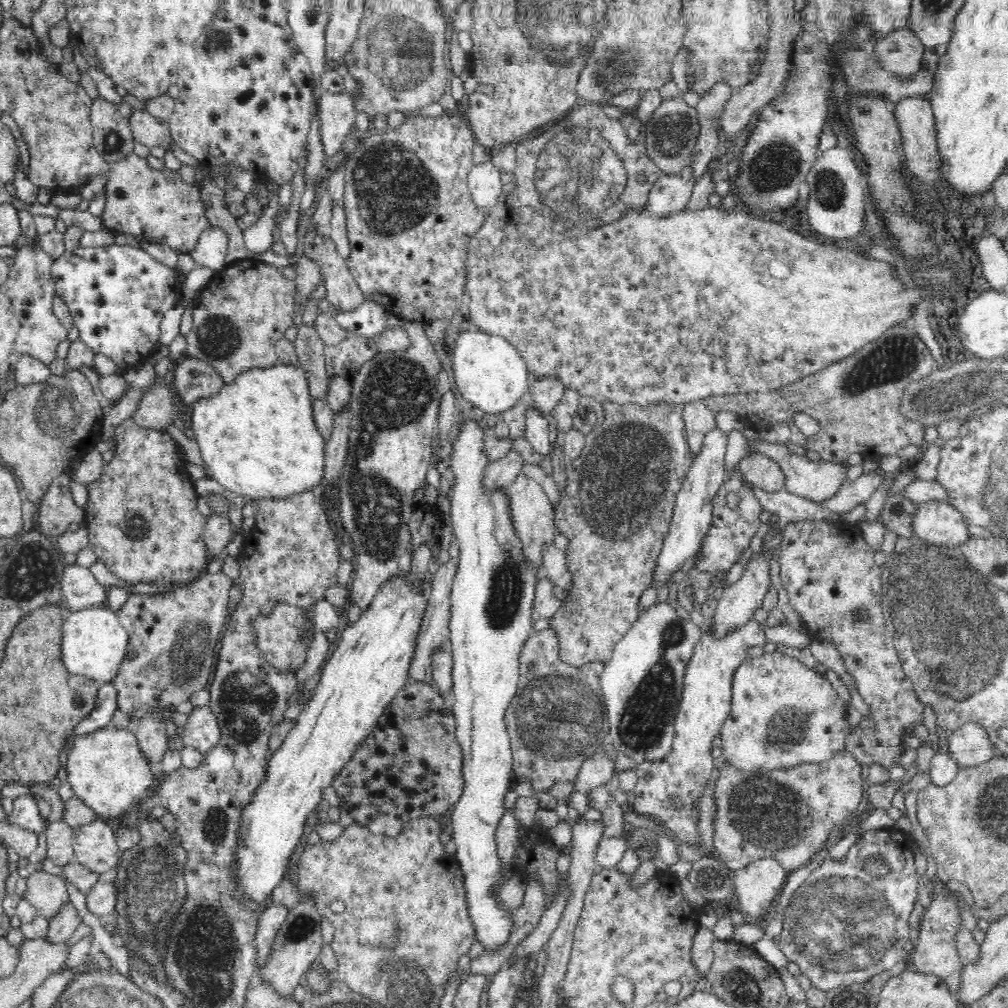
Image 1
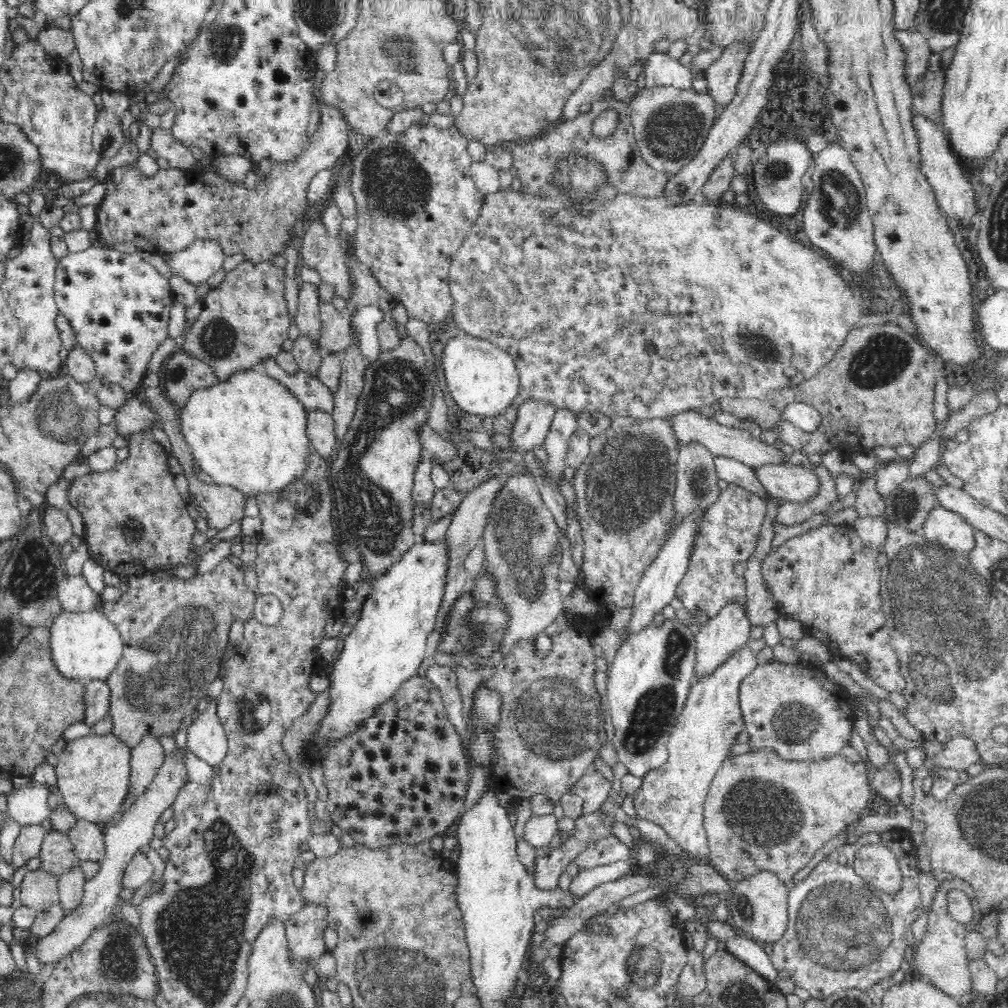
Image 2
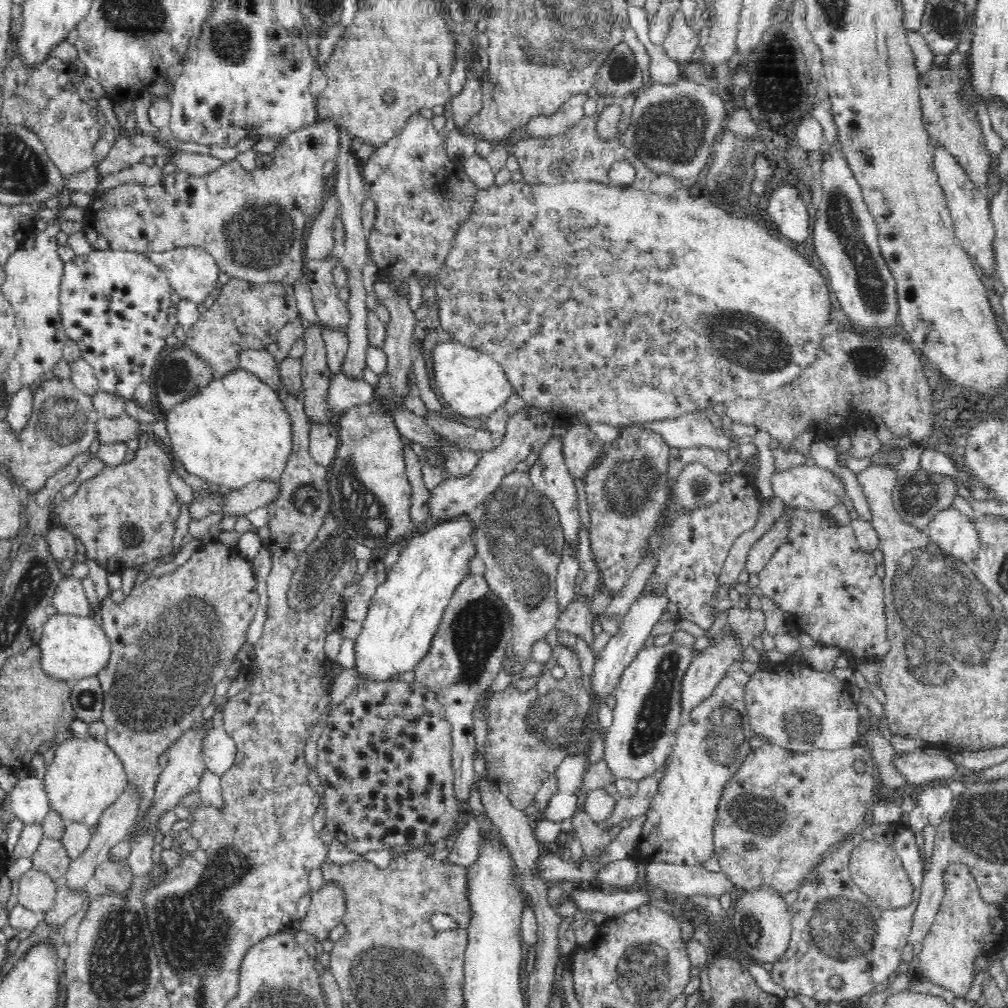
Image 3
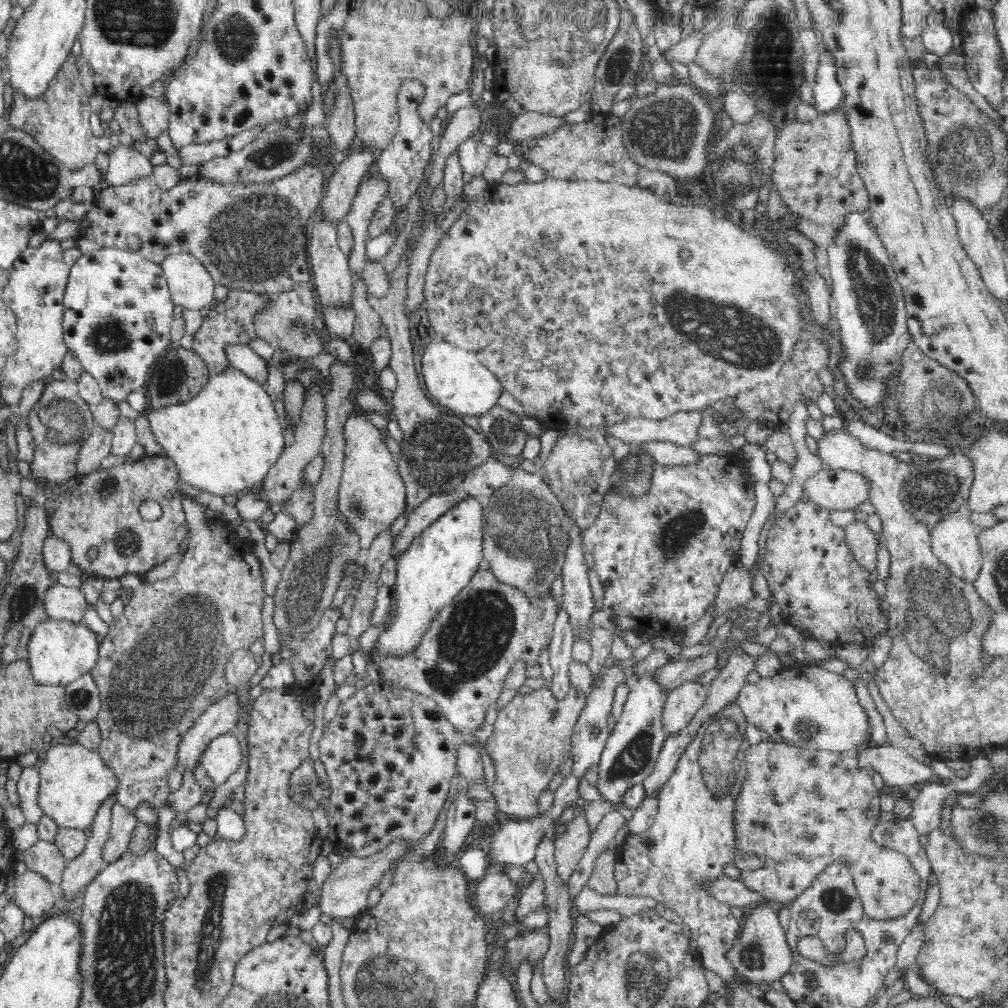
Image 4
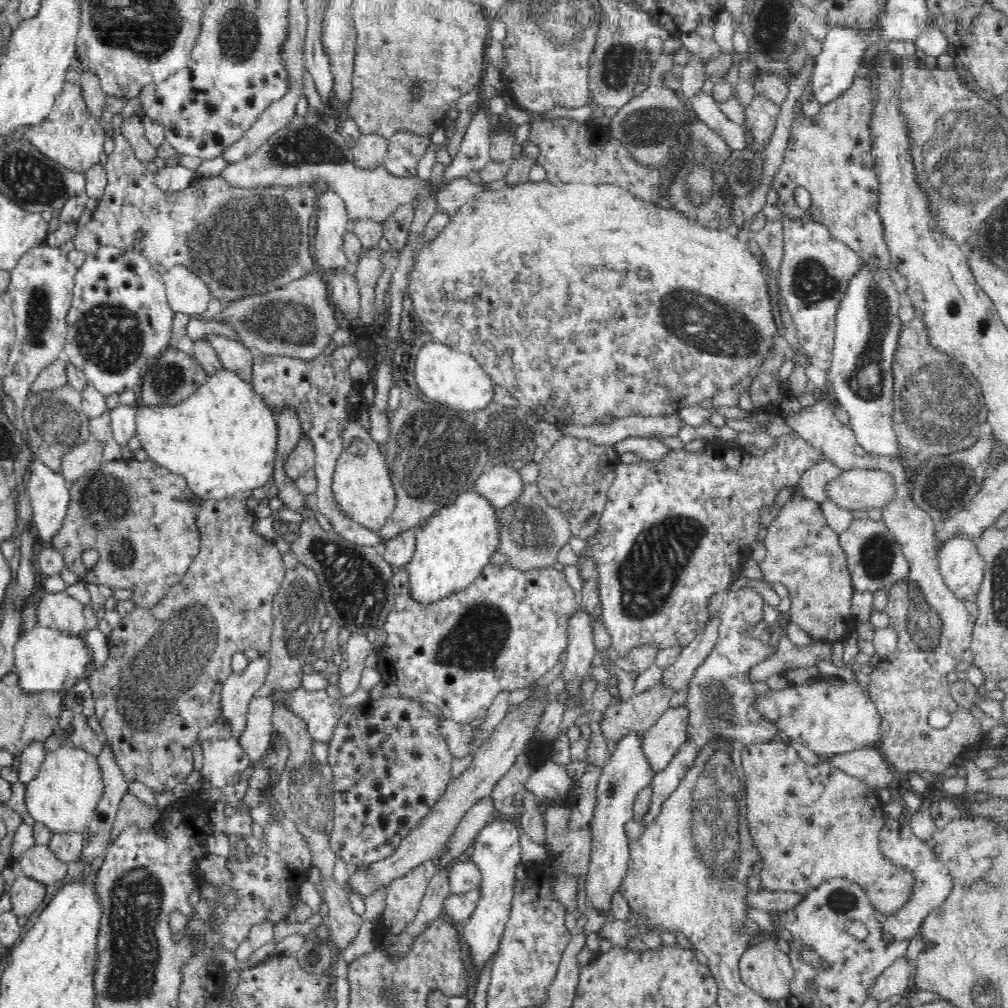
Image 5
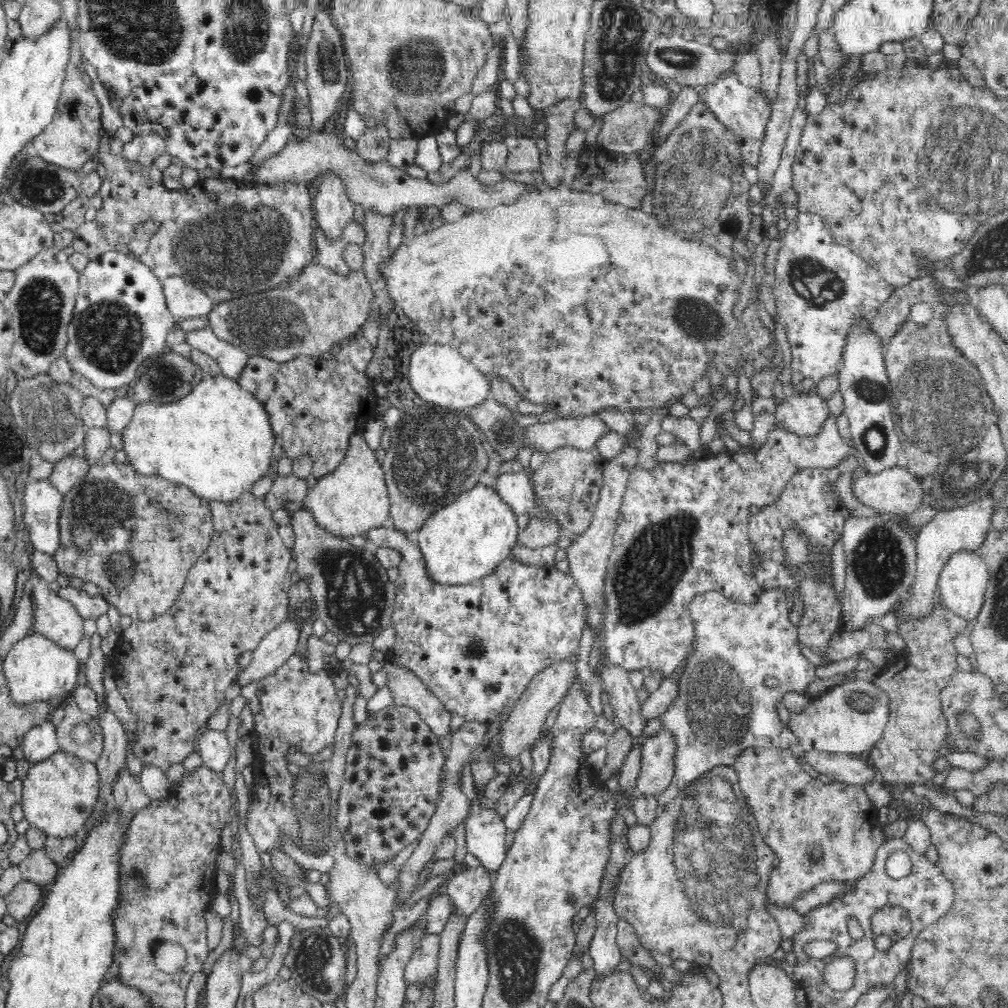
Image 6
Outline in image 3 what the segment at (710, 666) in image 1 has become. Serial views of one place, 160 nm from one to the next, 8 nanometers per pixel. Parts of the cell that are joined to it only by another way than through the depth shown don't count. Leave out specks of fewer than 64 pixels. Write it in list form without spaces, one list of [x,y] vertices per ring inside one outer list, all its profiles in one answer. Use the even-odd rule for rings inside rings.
[[[739,665],[730,668],[712,694],[684,714],[675,728],[675,741],[667,754],[665,769],[657,782],[636,847],[626,860],[610,862],[595,876],[591,886],[608,883],[617,890],[634,891],[640,885],[638,866],[654,859],[677,865],[698,865],[714,857],[713,822],[725,782],[734,776],[751,751],[751,726],[744,688],[750,674]]]

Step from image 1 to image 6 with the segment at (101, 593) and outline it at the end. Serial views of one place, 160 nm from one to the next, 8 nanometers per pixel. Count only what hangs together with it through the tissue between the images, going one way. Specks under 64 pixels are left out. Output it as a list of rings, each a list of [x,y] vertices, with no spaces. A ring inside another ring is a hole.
[[[25,532],[26,554],[30,558],[30,578],[27,580],[27,584],[30,586],[31,593],[34,599],[34,614],[33,614],[33,629],[36,632],[40,632],[50,638],[52,642],[60,644],[62,647],[69,650],[76,649],[77,645],[84,638],[84,621],[85,619],[76,611],[74,604],[64,599],[62,595],[58,595],[58,592],[48,587],[46,582],[40,573],[36,571],[36,567],[32,565],[32,556],[34,556],[34,545],[30,540],[30,535]]]

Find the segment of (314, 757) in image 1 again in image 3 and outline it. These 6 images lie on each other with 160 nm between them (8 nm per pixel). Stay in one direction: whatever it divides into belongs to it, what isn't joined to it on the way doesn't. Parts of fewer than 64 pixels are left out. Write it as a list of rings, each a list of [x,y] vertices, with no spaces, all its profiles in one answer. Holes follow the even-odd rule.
[[[461,514],[440,522],[430,530],[420,534],[414,532],[409,536],[406,547],[400,550],[398,560],[388,570],[384,582],[376,588],[360,634],[354,640],[354,664],[359,684],[394,681],[404,672],[413,673],[422,658],[428,655],[450,597],[464,576],[468,575],[468,563],[476,554],[474,540],[471,539],[474,532],[472,527],[468,514]]]

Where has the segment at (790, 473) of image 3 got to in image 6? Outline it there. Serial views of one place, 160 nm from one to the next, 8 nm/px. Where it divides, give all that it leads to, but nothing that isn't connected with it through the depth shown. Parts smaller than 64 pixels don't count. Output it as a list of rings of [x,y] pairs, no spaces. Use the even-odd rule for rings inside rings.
[[[904,467],[881,470],[878,474],[867,472],[856,478],[852,484],[852,492],[862,506],[874,508],[881,513],[895,512],[899,515],[910,515],[927,502],[926,485],[921,479],[909,473]]]

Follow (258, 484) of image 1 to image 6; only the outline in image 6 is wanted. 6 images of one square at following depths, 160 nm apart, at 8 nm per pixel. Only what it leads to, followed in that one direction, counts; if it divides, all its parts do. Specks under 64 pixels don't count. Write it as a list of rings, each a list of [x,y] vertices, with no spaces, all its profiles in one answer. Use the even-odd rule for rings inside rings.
[[[221,372],[219,375],[214,375],[213,377],[204,374],[202,380],[186,396],[178,399],[176,402],[156,404],[148,401],[137,404],[136,408],[134,408],[132,420],[126,426],[124,434],[122,434],[122,442],[128,462],[134,465],[138,473],[142,473],[143,475],[156,473],[157,475],[162,475],[168,481],[188,485],[194,493],[207,501],[220,500],[220,502],[231,502],[238,500],[238,496],[242,493],[250,491],[256,482],[260,482],[268,474],[270,464],[272,464],[272,456],[274,456],[275,440],[274,431],[270,424],[270,416],[261,402],[250,391],[242,387],[237,379],[230,378]]]

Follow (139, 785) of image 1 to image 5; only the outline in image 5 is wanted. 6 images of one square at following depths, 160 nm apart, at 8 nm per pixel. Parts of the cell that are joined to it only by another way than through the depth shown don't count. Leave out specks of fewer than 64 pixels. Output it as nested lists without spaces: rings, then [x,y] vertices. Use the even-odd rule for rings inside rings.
[[[62,744],[44,755],[41,770],[24,787],[26,807],[34,820],[50,827],[54,833],[85,833],[100,802],[104,783],[97,757],[84,749]]]

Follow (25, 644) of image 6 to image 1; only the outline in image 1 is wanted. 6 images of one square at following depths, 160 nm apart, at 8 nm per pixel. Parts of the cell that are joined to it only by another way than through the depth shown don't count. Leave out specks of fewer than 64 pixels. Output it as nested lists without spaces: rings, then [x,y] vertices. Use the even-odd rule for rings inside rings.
[[[106,605],[70,611],[64,624],[62,660],[74,675],[88,677],[98,684],[113,683],[121,671],[129,647],[129,635],[116,613]]]

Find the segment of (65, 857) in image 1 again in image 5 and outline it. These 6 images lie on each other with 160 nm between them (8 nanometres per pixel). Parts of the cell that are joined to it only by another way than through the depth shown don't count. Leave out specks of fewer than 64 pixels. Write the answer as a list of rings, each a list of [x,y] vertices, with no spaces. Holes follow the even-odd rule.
[[[34,845],[19,859],[23,874],[42,884],[52,886],[68,874],[68,864],[63,863],[49,845]]]

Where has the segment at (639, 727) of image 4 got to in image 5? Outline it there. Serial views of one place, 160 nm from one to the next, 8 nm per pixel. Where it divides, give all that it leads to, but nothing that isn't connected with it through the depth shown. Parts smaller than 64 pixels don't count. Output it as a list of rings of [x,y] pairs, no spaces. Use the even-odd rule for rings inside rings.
[[[630,729],[615,742],[610,758],[598,777],[595,788],[596,804],[593,810],[593,819],[590,822],[591,849],[590,862],[585,874],[587,899],[592,899],[594,908],[603,910],[605,918],[611,920],[609,899],[616,890],[619,890],[622,877],[625,873],[629,857],[629,838],[625,835],[624,824],[634,814],[633,800],[639,790],[649,787],[654,778],[654,769],[645,754],[645,734],[638,729]]]

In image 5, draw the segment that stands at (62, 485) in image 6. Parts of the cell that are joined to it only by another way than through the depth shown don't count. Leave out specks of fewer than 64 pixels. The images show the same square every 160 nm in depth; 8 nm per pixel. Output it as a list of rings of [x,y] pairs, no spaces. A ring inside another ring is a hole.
[[[91,435],[78,446],[71,447],[62,458],[61,472],[64,479],[72,483],[86,473],[99,469],[106,462],[104,460],[105,443]]]

